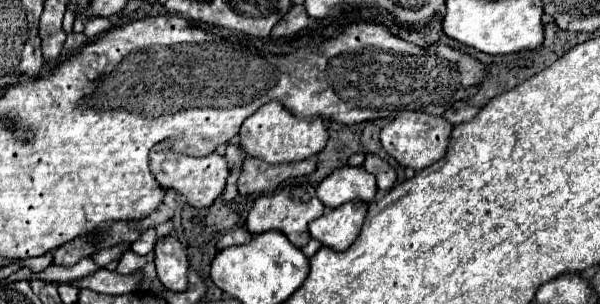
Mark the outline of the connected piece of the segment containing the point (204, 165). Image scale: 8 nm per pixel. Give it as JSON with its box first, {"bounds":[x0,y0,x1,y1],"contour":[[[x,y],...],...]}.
{"bounds":[150,139,230,207],"contour":[[[172,139],[162,141],[162,145],[156,145],[154,151],[150,153],[150,165],[156,181],[160,183],[162,189],[174,189],[176,193],[184,195],[186,201],[192,207],[210,207],[214,199],[218,199],[226,187],[226,177],[230,173],[228,163],[222,155],[208,153],[204,157],[188,157],[184,153],[172,151]]]}

